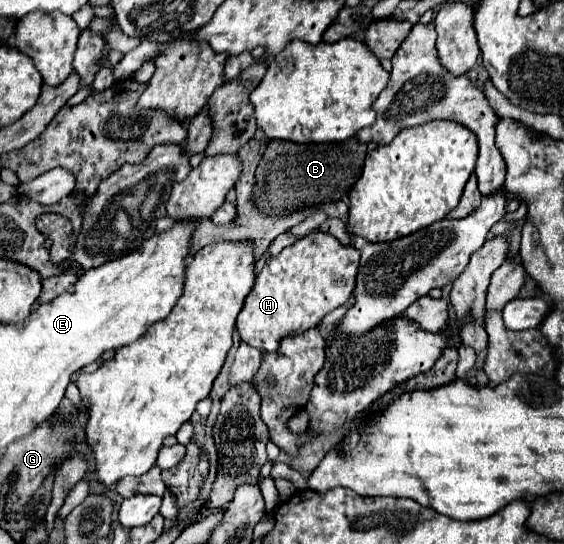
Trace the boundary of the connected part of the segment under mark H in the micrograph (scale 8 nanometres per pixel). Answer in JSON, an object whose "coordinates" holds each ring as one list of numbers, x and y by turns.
{"coordinates":[[311,233,295,245,285,247,273,261,265,263,245,299,235,323,241,341,247,341,247,345,259,351,273,353,279,349,283,337,317,327,327,313,351,297,357,271,359,251,355,247,343,247,333,235]]}

